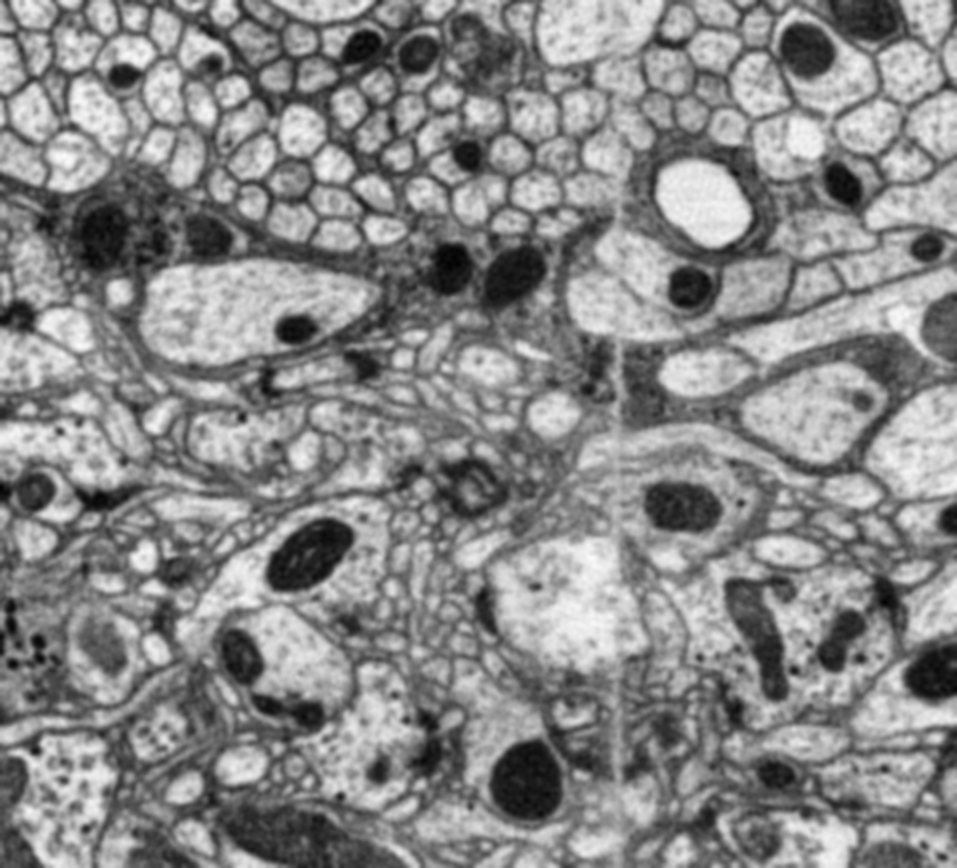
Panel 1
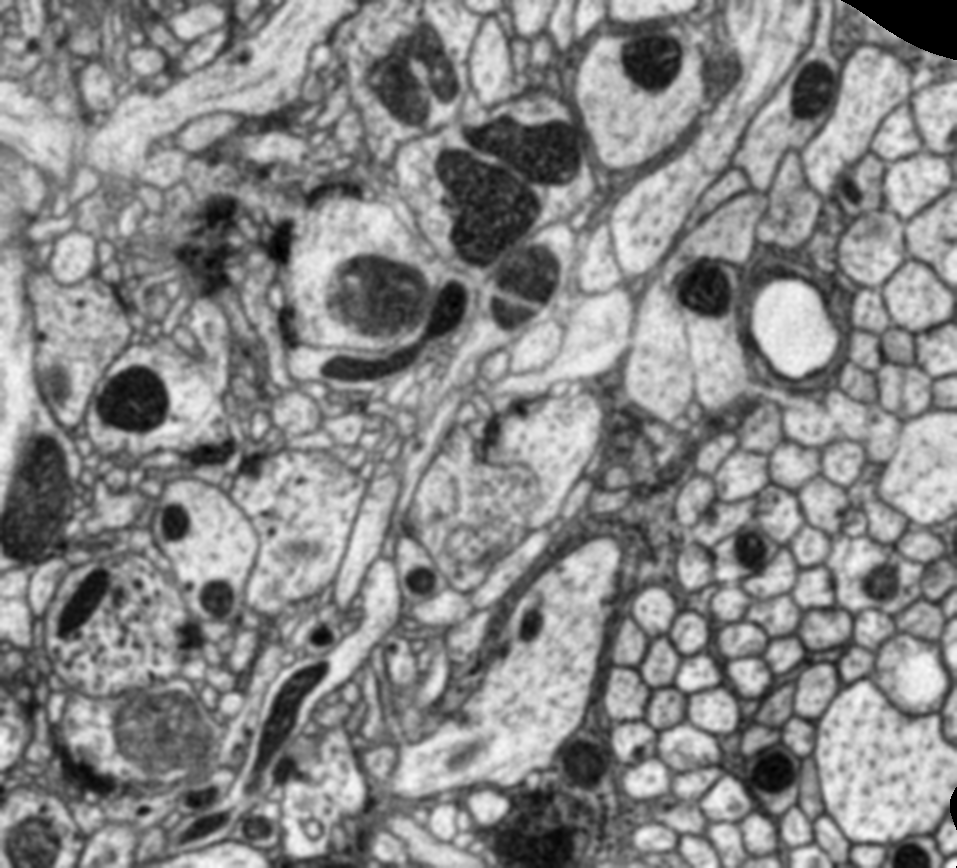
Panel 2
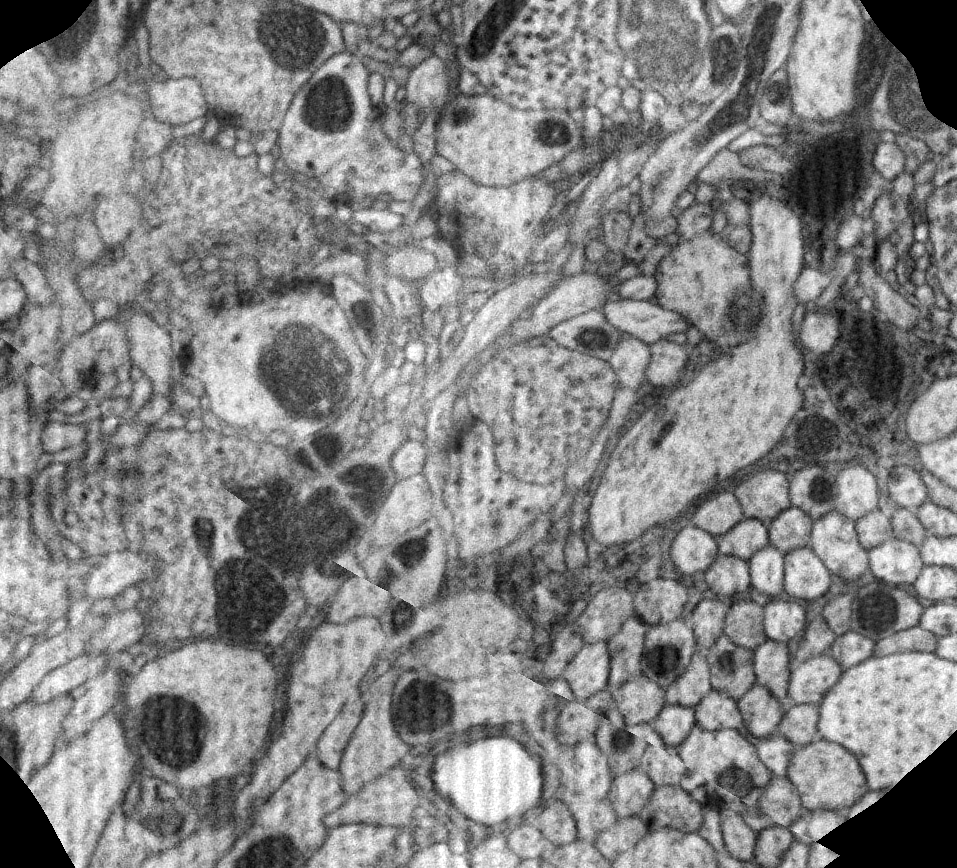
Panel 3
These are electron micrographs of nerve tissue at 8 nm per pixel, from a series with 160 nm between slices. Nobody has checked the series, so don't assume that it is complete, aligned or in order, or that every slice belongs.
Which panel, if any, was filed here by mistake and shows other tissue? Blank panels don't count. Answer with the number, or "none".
none

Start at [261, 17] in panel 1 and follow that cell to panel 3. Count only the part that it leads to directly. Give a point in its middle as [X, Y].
[915, 638]

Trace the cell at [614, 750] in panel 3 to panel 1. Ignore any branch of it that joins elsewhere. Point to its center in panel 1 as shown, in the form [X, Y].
[561, 154]

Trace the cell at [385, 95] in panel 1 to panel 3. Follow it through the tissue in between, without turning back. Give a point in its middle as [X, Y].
[771, 667]

